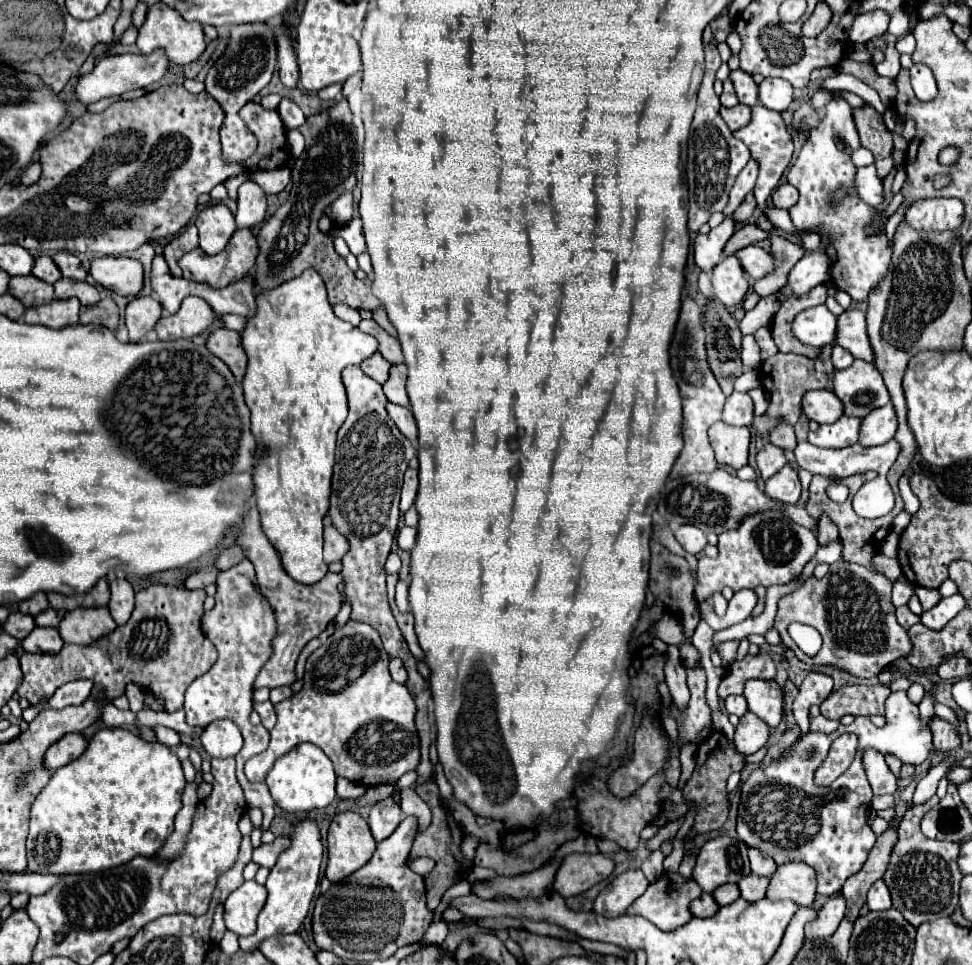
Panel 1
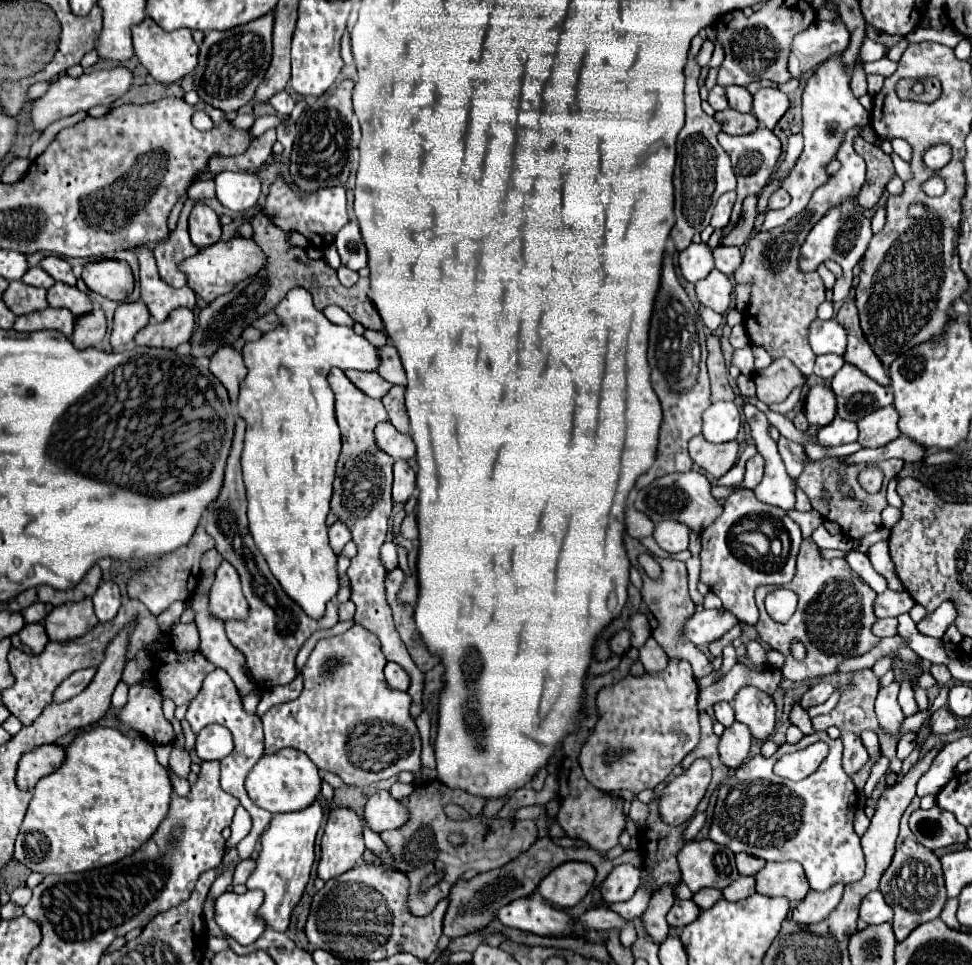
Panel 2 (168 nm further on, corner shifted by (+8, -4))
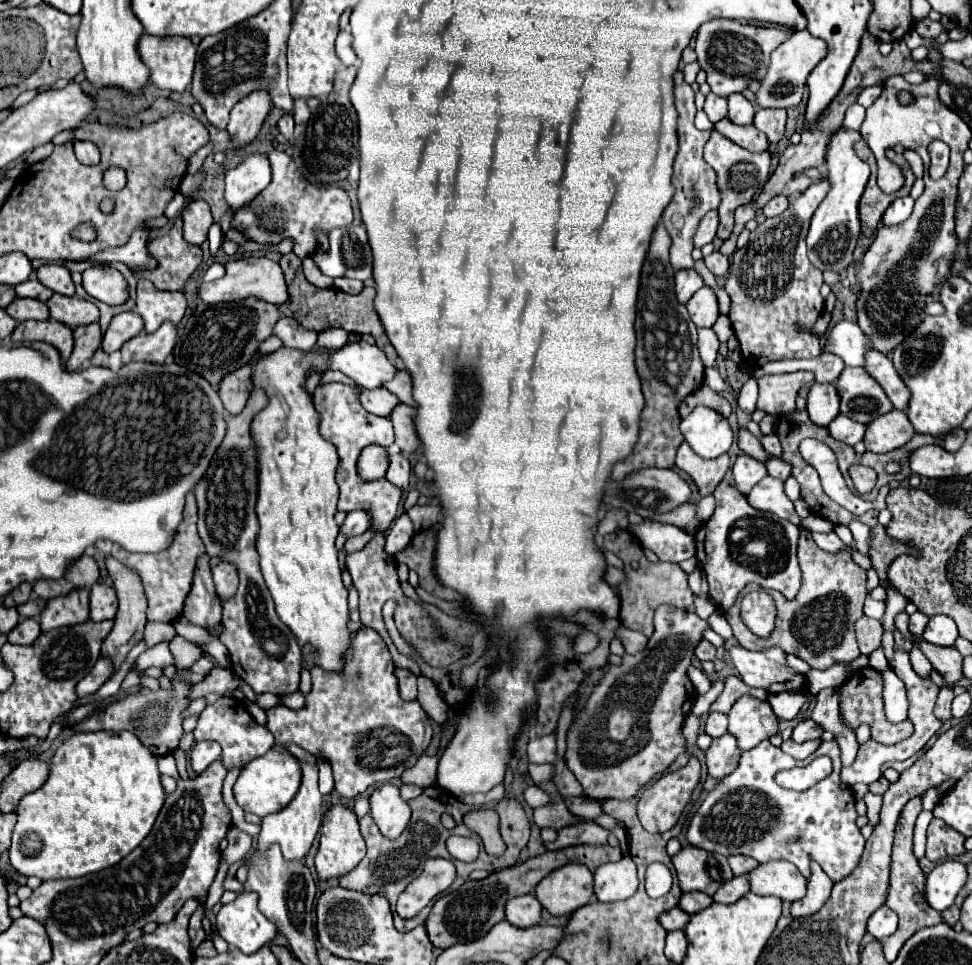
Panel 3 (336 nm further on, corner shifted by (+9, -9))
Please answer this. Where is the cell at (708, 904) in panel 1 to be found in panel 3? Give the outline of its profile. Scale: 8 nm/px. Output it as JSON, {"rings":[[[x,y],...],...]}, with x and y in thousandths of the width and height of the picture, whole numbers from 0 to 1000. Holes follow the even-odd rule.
{"rings":[[[694,940],[690,944],[684,944],[680,946],[678,950],[678,956],[684,961],[684,965],[697,965],[697,963],[705,963],[705,959],[709,956],[711,948],[701,944],[701,940]]]}

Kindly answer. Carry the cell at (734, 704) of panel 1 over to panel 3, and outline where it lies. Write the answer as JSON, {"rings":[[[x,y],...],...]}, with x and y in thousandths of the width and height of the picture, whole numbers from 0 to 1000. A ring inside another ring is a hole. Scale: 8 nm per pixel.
{"rings":[[[729,739],[725,747],[725,760],[731,764],[742,764],[748,760],[748,741],[744,739]]]}

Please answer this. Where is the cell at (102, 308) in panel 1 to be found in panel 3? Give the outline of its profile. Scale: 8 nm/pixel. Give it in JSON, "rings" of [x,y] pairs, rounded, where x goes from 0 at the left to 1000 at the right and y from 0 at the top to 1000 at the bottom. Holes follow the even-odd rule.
{"rings":[[[102,335],[77,339],[75,347],[77,347],[77,362],[75,362],[73,370],[69,372],[69,382],[71,384],[83,382],[85,376],[90,372],[94,372],[94,368],[100,364],[100,360],[104,358],[104,351],[106,351]]]}

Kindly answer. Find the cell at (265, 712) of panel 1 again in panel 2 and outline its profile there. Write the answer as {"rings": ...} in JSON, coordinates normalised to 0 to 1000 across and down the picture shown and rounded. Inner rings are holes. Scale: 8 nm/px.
{"rings":[[[202,613],[195,622],[195,630],[200,632],[200,645],[206,657],[204,676],[208,676],[224,692],[233,694],[247,719],[255,719],[263,709],[253,694],[249,678],[245,678],[233,661],[230,645],[214,632],[214,613]]]}

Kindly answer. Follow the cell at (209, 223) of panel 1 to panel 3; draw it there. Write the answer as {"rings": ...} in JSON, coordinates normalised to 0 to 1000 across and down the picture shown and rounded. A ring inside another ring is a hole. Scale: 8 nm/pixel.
{"rings":[[[197,208],[188,217],[188,246],[197,254],[207,254],[213,250],[213,239],[219,233],[217,217],[211,208]]]}

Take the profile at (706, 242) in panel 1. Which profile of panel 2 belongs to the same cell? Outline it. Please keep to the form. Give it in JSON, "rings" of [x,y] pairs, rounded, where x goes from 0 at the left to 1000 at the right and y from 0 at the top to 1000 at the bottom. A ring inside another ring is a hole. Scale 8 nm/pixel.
{"rings":[[[722,251],[720,253],[710,253],[704,261],[700,261],[698,274],[700,274],[702,286],[710,294],[716,294],[718,290],[726,288],[730,284],[730,280],[735,278],[733,259]]]}

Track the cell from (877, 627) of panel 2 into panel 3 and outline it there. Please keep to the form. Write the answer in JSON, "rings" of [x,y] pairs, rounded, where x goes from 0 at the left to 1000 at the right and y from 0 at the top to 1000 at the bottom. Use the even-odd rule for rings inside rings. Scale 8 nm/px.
{"rings":[[[886,639],[880,646],[880,654],[882,654],[884,673],[886,673],[888,679],[896,679],[896,675],[900,675],[906,668],[906,660],[908,660],[906,644],[900,644],[900,641],[894,641],[894,639]]]}

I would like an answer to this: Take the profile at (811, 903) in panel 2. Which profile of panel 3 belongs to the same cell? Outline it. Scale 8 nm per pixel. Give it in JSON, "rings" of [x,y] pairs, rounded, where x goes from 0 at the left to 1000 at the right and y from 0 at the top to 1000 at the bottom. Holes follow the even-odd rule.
{"rings":[[[836,894],[834,911],[830,913],[830,927],[814,938],[814,948],[832,950],[841,946],[853,934],[855,921],[857,921],[857,913],[853,911],[853,907],[849,907],[849,903],[841,894]]]}

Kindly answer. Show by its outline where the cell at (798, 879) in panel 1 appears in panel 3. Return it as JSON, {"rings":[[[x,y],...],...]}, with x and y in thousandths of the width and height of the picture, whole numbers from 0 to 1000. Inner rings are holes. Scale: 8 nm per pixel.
{"rings":[[[793,892],[771,905],[773,923],[779,927],[797,927],[803,934],[822,934],[828,930],[828,909],[812,892]]]}

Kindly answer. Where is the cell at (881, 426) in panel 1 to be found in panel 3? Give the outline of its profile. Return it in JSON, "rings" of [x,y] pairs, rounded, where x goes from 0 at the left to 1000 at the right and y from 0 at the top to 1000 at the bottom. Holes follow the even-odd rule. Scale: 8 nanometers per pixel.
{"rings":[[[915,426],[892,440],[888,459],[896,469],[913,469],[929,463],[939,453],[939,442],[929,426]]]}

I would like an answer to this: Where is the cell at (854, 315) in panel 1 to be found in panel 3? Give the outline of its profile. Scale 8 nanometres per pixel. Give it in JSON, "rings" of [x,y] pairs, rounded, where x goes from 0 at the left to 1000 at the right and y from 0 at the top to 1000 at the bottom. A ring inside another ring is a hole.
{"rings":[[[894,362],[894,368],[890,368],[890,382],[908,401],[908,405],[913,407],[913,411],[917,413],[921,424],[927,424],[927,426],[933,424],[935,403],[925,393],[925,389],[919,382],[919,376],[913,368],[908,368],[900,362]]]}

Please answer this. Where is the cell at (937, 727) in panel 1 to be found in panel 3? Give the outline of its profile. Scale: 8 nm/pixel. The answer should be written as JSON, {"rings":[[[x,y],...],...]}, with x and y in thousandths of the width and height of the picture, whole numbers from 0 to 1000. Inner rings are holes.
{"rings":[[[970,712],[962,731],[962,741],[964,745],[970,745],[970,749],[974,749],[980,741],[978,741],[978,726],[980,726],[980,716],[978,712]]]}

